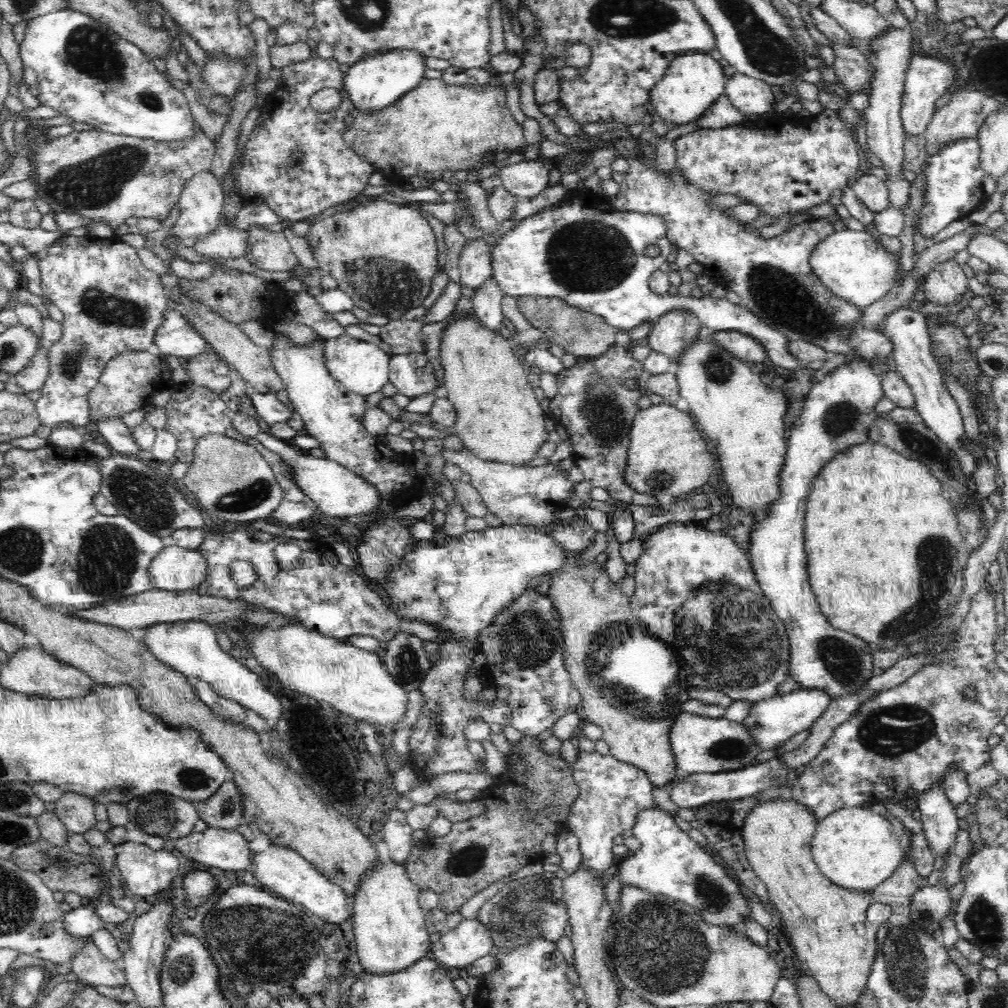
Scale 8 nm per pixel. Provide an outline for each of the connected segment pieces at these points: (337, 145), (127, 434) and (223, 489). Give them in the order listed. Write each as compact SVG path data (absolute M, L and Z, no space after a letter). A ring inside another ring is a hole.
M293 20L276 27L274 32L276 44L288 46L296 42L305 42L309 44L311 53L308 60L281 69L282 80L278 82L277 89L267 97L268 103L259 107L260 115L249 134L249 140L245 143L244 160L234 183L238 185L238 194L242 195L244 202L262 202L283 219L294 223L306 220L310 215L318 214L326 208L344 204L351 198L358 199L363 188L368 186L368 180L375 169L345 143L347 128L344 118L354 110L354 103L347 98L343 90L345 74L340 70L340 64L333 58L322 59L316 53L317 42L308 37L308 28ZM323 88L334 88L340 91L342 96L341 103L330 112L318 112L309 103L310 97Z
M122 419L100 420L95 425L97 432L102 434L114 452L129 456L136 456L140 452L140 447L134 442L132 428L128 427Z
M204 434L194 446L194 460L183 478L186 488L196 494L200 506L215 521L216 518L228 522L250 522L270 517L270 512L282 502L283 492L280 483L274 476L268 461L253 447L243 440L234 440L223 434Z

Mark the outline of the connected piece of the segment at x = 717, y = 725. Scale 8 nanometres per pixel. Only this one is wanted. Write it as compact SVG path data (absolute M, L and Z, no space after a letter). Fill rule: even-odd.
M682 711L670 727L669 738L678 766L676 781L689 775L736 772L750 766L751 759L752 764L756 764L756 756L762 752L742 723L732 722L723 716L713 719Z

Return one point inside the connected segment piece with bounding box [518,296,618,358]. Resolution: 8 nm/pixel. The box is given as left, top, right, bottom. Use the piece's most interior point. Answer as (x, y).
(580, 333)

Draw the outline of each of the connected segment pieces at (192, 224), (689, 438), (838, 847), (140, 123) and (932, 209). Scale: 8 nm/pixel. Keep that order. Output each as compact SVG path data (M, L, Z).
M210 169L196 172L183 185L179 196L180 214L172 228L179 239L204 238L220 226L221 208L226 196Z
M652 404L646 410L639 410L630 428L630 448L627 448L626 484L643 495L655 495L664 492L670 496L694 494L710 488L716 475L716 458L708 450L708 438L698 431L697 424L688 412L681 412L670 404Z
M842 808L819 820L811 853L823 876L847 891L870 893L891 878L903 861L900 831L868 808Z
M66 8L58 9L44 16L34 17L32 20L27 21L26 25L23 42L19 44L20 56L24 67L22 79L26 82L26 87L28 87L30 94L34 95L34 98L38 100L39 104L52 107L54 110L58 111L58 114L68 116L68 118L72 118L75 122L86 122L95 126L96 129L104 130L104 132L115 135L137 136L138 138L170 141L186 140L186 138L191 136L191 133L194 132L194 124L197 124L197 122L194 121L194 117L192 117L190 113L188 101L186 101L186 96L183 91L174 88L173 84L166 80L164 74L156 70L150 56L142 52L141 48L138 48L136 44L132 44L128 40L124 40L100 21L94 20L94 18L82 12L76 12L75 10Z
M977 138L948 143L937 155L929 156L925 164L925 203L918 212L918 230L922 236L934 236L950 222L967 218L985 200L982 184L985 172L981 167L981 150Z

